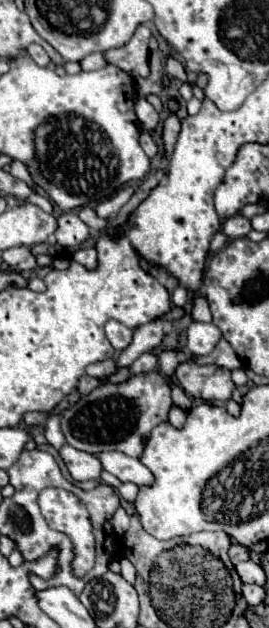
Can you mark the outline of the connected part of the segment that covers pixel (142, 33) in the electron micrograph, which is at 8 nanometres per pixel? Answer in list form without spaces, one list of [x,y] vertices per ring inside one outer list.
[[[139,26],[133,34],[133,38],[119,48],[105,50],[103,56],[107,64],[119,66],[123,72],[131,76],[147,76],[149,74],[149,42],[151,32],[145,26]]]

